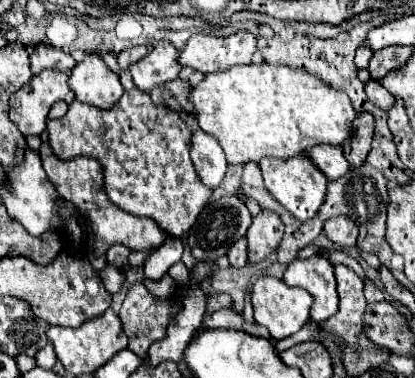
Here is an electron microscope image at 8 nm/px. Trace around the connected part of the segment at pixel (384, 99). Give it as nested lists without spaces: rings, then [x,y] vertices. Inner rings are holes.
[[[378,81],[366,83],[366,95],[368,95],[368,99],[370,99],[376,107],[380,107],[382,111],[388,111],[390,105],[394,105],[394,95],[390,95]]]

